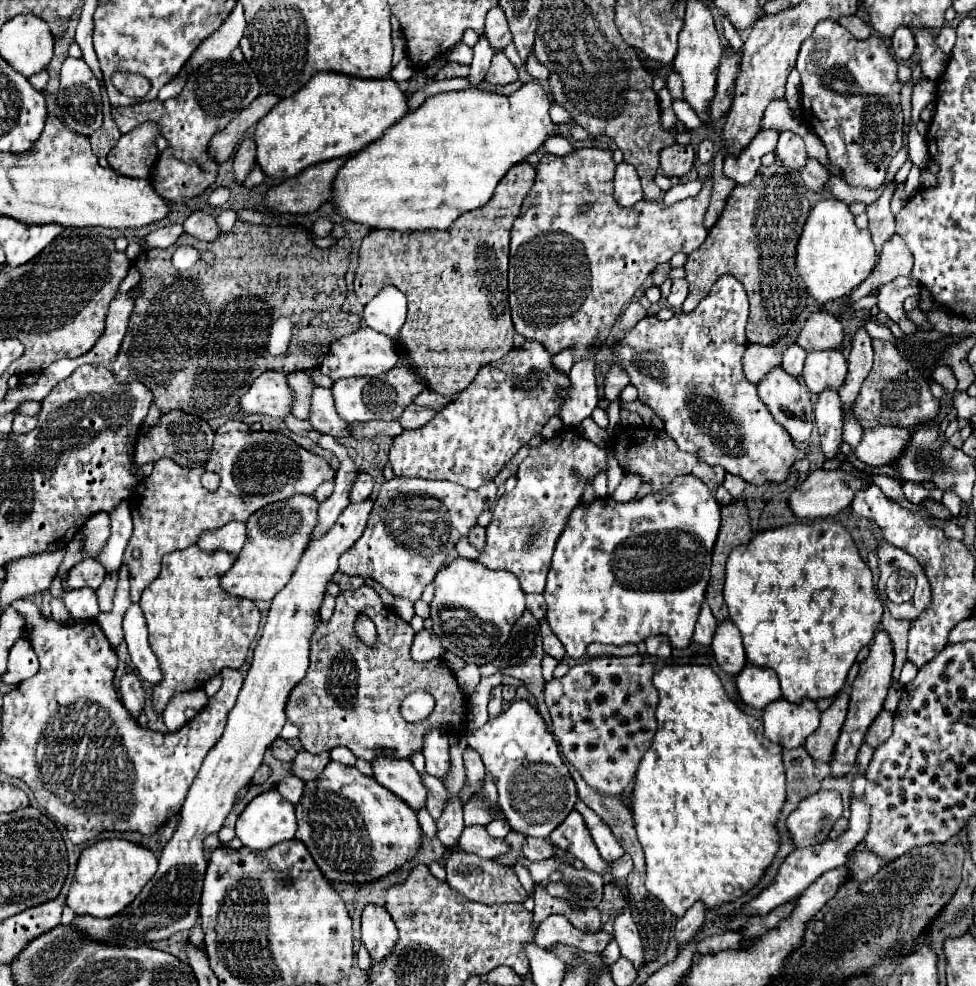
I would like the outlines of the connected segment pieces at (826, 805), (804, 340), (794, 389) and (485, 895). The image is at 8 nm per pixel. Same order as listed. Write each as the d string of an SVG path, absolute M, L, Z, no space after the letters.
M819 791L801 801L787 817L787 831L793 847L805 849L827 841L841 811L841 795L837 791Z
M825 311L811 313L797 337L797 343L805 351L837 349L841 347L841 341L843 341L841 321L835 315L825 313Z
M773 367L765 379L757 383L759 399L767 405L773 419L791 435L793 441L805 441L813 429L813 397L805 383L797 381L791 373L785 373L783 367Z
M455 849L447 863L445 863L445 873L447 873L447 883L453 891L461 893L465 899L469 901L477 901L483 905L501 905L501 903L523 903L529 895L523 889L523 885L519 883L517 875L513 873L513 867L503 865L499 861L493 859L481 859L481 857L473 857L469 853L463 853L459 849Z

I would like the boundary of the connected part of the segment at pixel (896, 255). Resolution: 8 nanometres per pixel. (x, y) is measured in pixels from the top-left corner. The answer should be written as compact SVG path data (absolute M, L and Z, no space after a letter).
M893 235L881 249L877 265L873 267L873 273L857 287L851 291L851 295L847 297L849 303L863 299L869 293L877 293L881 289L881 285L893 281L899 275L909 275L913 267L913 257L905 245L905 241L901 241L899 235Z

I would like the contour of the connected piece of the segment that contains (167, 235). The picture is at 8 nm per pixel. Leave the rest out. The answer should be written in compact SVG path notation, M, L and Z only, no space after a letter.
M169 225L169 227L151 231L149 235L141 237L139 239L139 245L141 245L141 249L155 249L155 247L167 249L167 247L171 247L177 241L177 237L181 233L183 233L183 227L181 225Z

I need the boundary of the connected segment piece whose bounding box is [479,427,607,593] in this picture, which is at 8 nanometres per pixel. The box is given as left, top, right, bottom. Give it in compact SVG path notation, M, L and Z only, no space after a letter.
M577 427L563 429L557 437L545 439L539 447L533 447L531 453L525 457L525 461L517 469L517 485L511 493L505 493L495 509L493 519L487 525L487 543L485 549L479 553L479 563L483 563L489 569L505 569L517 575L521 589L525 593L543 593L545 579L551 565L551 555L555 541L565 525L565 517L569 517L569 509L573 505L579 505L583 495L583 483L587 479L593 479L599 471L607 469L607 455L603 449L599 449L589 439L581 437Z

